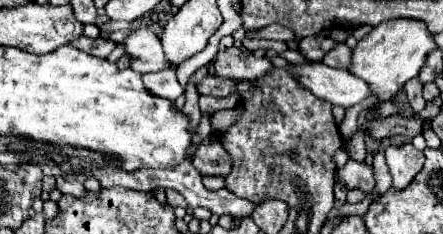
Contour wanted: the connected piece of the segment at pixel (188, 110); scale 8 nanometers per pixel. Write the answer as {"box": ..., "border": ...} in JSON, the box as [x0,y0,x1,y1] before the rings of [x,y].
{"box":[181,82,201,126],"border":[[[189,82],[185,86],[185,106],[181,108],[181,112],[185,112],[193,120],[193,126],[199,124],[199,118],[201,118],[201,112],[199,112],[199,94],[197,94],[197,88],[195,88],[193,82]]]}

